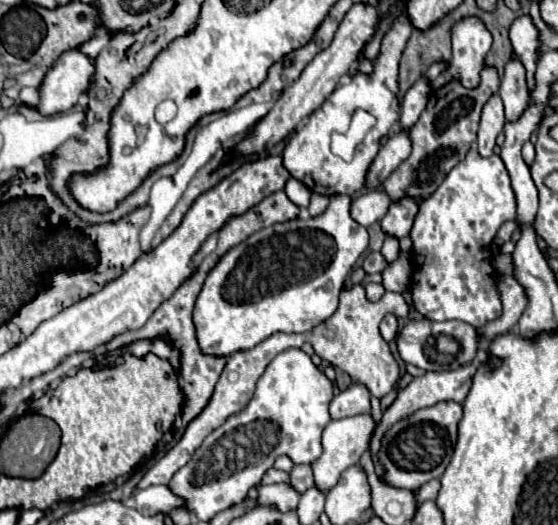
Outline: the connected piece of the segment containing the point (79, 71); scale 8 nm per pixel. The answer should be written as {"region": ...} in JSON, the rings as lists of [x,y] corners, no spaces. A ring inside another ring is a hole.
{"region":[[[79,49],[65,51],[47,71],[39,85],[39,105],[35,107],[41,115],[57,115],[71,109],[79,97],[89,89],[93,79],[93,61]]]}

